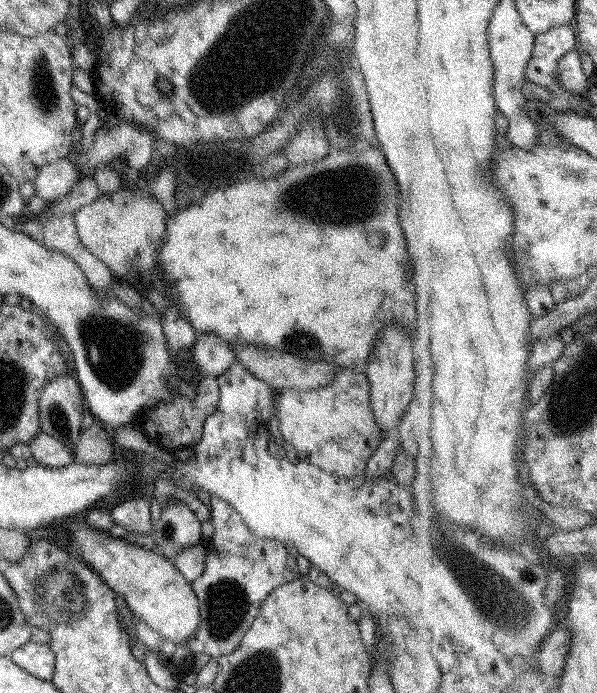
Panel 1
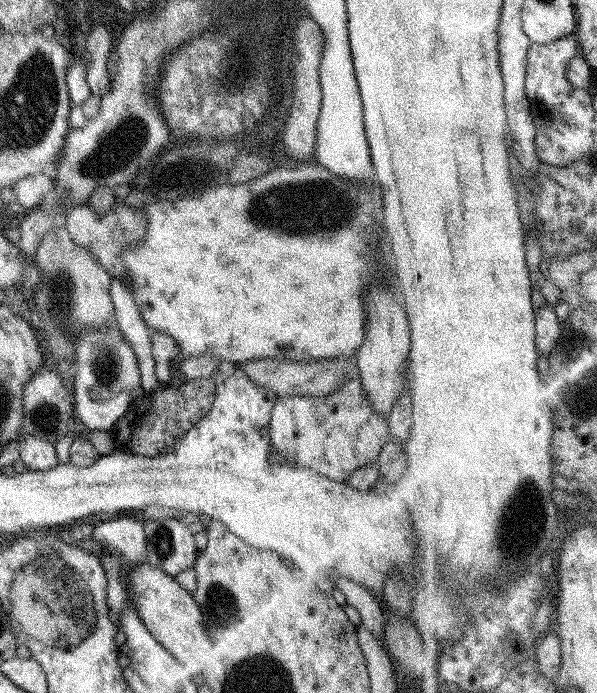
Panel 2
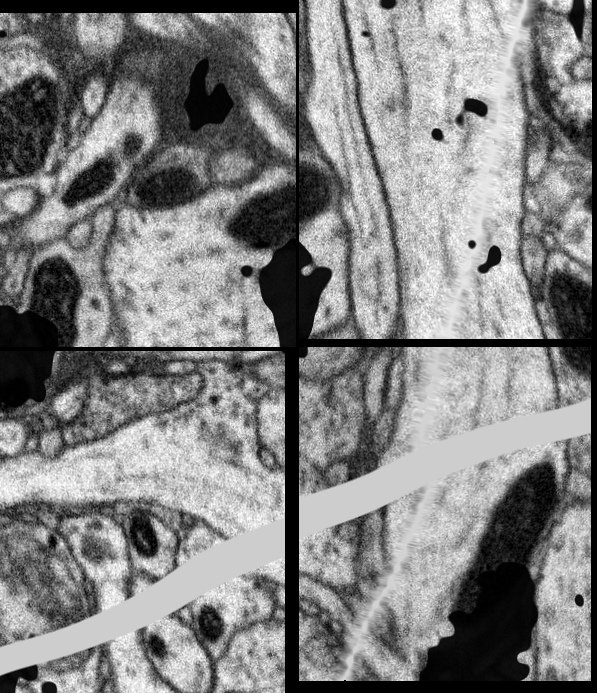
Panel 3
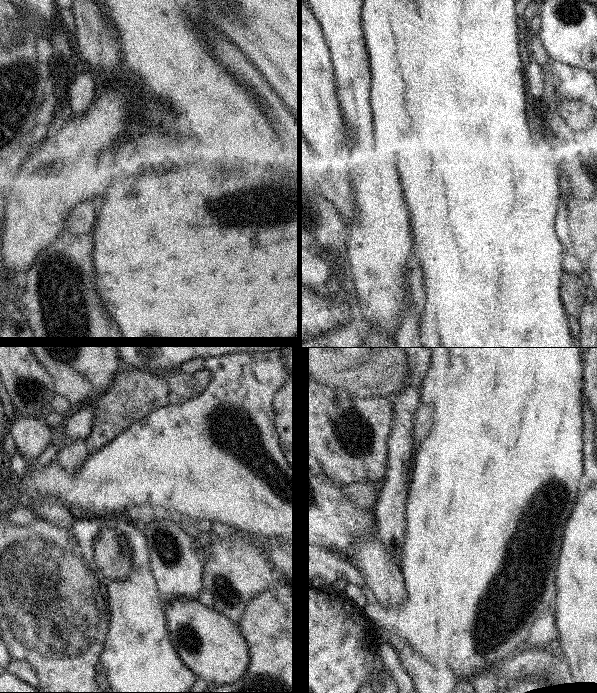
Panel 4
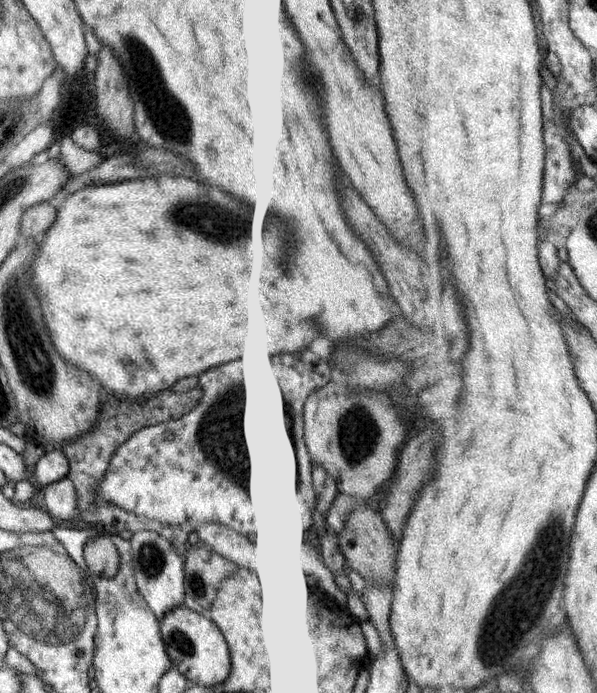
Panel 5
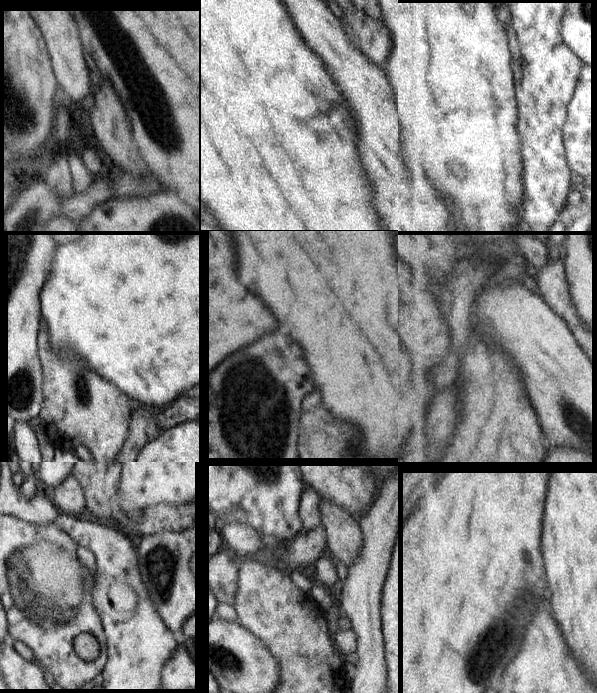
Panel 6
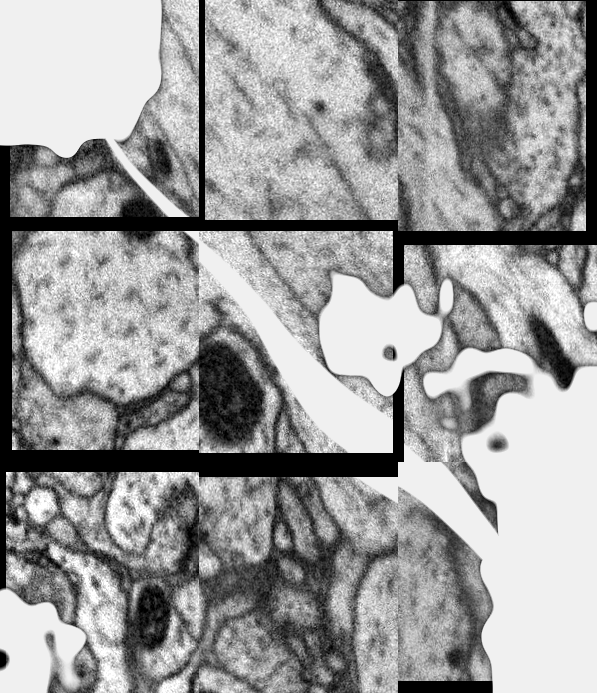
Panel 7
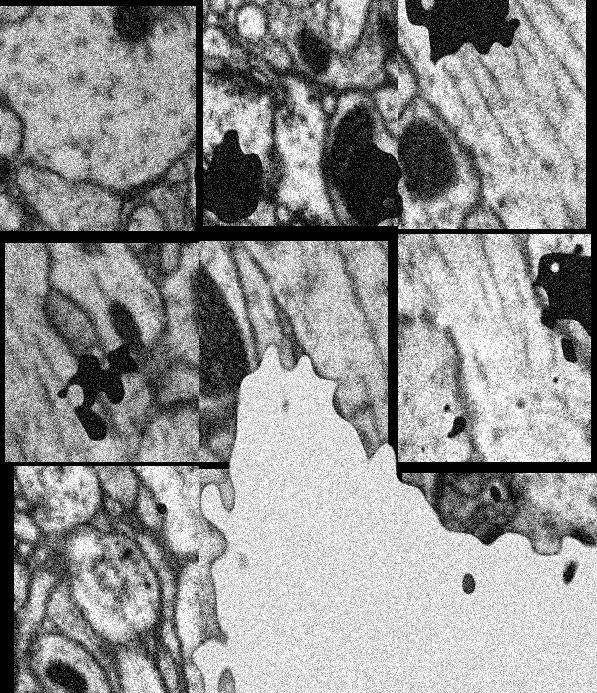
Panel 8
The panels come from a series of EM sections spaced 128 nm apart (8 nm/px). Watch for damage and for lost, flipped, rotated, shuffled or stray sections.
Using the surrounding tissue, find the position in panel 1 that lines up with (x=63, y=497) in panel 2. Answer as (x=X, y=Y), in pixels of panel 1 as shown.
(x=69, y=492)

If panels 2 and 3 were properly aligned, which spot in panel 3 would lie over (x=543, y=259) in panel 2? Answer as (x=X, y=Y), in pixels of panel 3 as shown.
(x=531, y=210)

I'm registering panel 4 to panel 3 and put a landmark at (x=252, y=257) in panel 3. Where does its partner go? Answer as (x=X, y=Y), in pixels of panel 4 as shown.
(x=262, y=235)

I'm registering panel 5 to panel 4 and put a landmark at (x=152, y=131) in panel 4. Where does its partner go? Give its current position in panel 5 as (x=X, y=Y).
(x=164, y=139)

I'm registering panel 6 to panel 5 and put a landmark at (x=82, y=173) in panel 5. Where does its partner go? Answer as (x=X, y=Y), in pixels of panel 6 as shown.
(x=100, y=186)

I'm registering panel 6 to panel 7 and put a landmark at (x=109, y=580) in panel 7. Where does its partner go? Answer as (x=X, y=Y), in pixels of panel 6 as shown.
(x=114, y=555)

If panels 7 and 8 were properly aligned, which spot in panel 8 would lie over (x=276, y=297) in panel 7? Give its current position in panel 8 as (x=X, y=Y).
(x=469, y=80)

